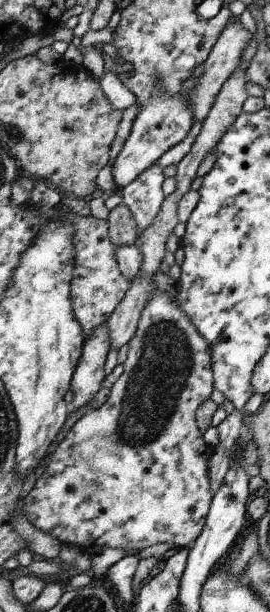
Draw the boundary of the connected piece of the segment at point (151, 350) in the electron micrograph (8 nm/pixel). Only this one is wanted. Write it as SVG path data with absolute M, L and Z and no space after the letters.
M155 289L150 300L140 313L135 337L128 343L129 353L124 363L125 372L111 388L107 402L98 410L89 411L67 432L66 438L52 453L51 462L46 472L37 478L35 487L23 500L23 512L30 522L43 533L53 536L61 544L76 545L83 549L91 546L110 547L123 551L143 550L155 544L169 544L171 552L189 547L201 535L204 522L212 502L212 491L209 479L209 460L212 449L204 442L204 434L196 424L196 411L210 399L214 389L212 355L209 344L197 333L187 314L179 307L175 295Z

